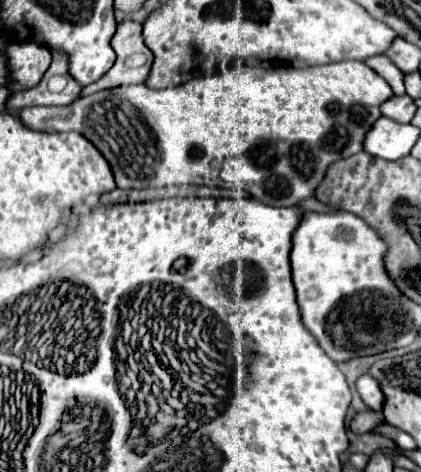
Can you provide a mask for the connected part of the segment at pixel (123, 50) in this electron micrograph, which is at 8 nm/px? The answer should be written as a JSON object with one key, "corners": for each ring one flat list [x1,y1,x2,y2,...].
{"corners":[[135,20,119,22,117,30,111,38,111,48,117,54,113,68,107,74,103,74,101,80,85,86,81,90,81,96,89,96,89,94,105,90,105,88,139,84,147,78,149,68,153,64,153,54,143,44,139,22,135,22]]}

